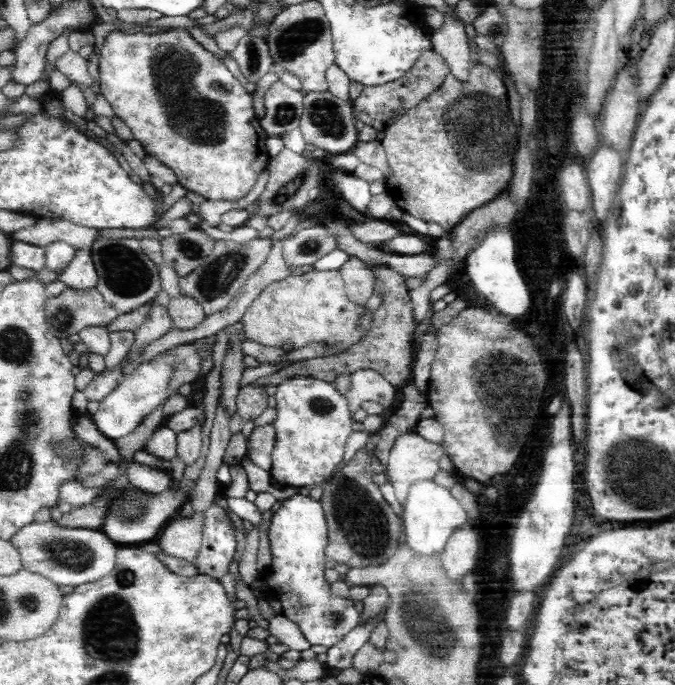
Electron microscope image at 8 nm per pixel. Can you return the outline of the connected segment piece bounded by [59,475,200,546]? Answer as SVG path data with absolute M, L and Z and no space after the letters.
M186 476L182 478L172 478L165 489L161 491L146 491L140 486L132 486L132 483L126 483L119 489L114 487L114 483L98 484L98 486L84 486L81 480L70 480L64 482L60 488L60 503L70 504L72 509L91 506L94 502L103 502L101 508L103 511L102 524L98 530L102 532L109 540L116 542L120 546L138 546L143 543L157 541L163 530L175 518L178 517L182 506L190 501L190 494L194 493L198 480L188 480Z

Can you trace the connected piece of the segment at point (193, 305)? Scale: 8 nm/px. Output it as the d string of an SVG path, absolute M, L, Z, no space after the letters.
M182 290L170 297L167 307L174 326L178 329L192 328L207 317L202 303Z

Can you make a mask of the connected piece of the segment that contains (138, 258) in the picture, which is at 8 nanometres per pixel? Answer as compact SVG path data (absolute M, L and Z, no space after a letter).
M104 238L104 240L95 240L90 249L99 276L95 285L100 289L109 308L114 309L118 315L132 312L140 306L146 306L158 296L158 292L162 289L161 280L159 279L159 267L144 253L138 239L114 238L114 240L106 240Z

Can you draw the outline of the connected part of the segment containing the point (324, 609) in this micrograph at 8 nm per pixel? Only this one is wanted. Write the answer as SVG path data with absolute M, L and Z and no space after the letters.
M290 494L273 513L268 534L272 564L266 578L269 578L272 595L281 601L282 614L298 624L311 645L332 648L360 624L361 614L350 597L342 599L334 595L324 579L328 536L320 501L306 494Z

